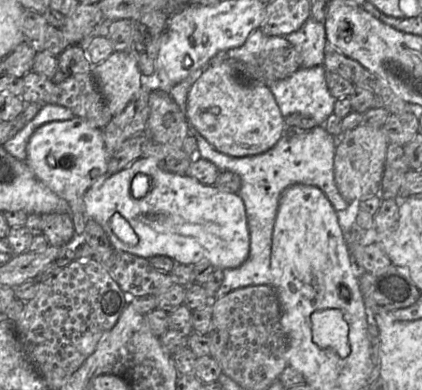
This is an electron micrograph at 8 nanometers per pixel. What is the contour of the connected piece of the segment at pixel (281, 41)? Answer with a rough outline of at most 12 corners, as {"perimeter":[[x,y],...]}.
{"perimeter":[[258,28],[242,46],[217,53],[206,67],[225,60],[255,62],[289,47],[285,37]]}

